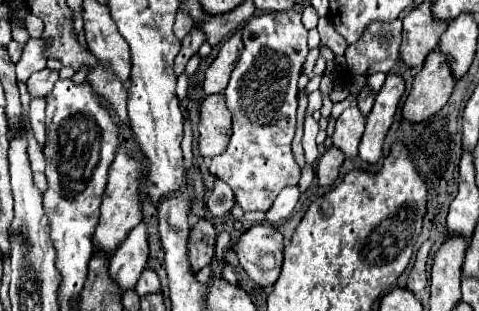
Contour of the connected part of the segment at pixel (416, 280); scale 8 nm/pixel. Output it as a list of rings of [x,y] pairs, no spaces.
[[[425,241],[421,245],[421,249],[417,251],[417,259],[415,259],[415,265],[409,273],[409,279],[407,279],[407,289],[415,295],[421,295],[421,291],[427,287],[427,273],[425,273],[425,267],[427,267],[427,257],[429,257],[429,249],[431,249],[431,241]]]

